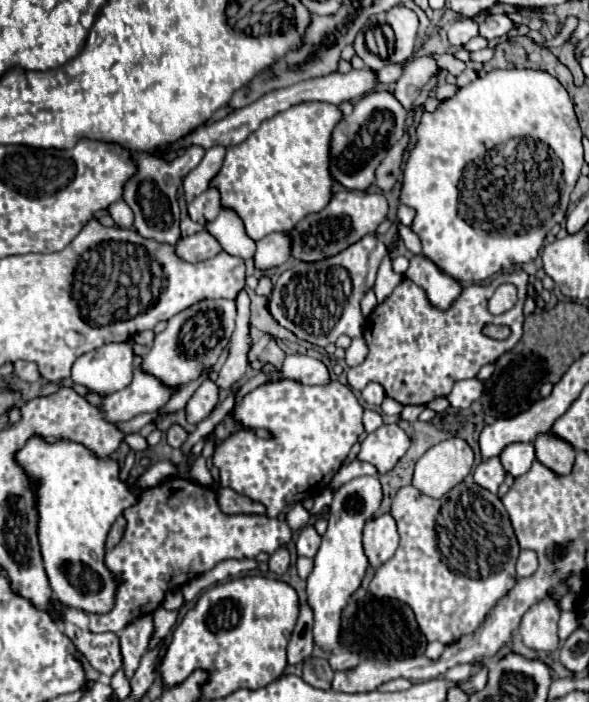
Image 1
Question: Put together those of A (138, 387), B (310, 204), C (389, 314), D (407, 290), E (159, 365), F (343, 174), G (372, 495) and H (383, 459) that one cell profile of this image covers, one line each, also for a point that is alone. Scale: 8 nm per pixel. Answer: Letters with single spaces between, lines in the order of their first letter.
A
B
C D
E
F
G
H

